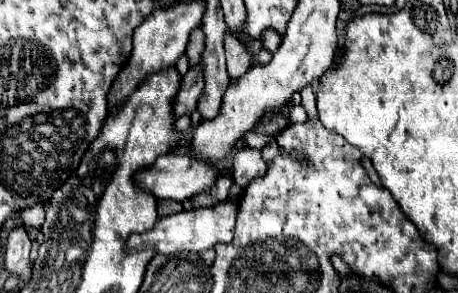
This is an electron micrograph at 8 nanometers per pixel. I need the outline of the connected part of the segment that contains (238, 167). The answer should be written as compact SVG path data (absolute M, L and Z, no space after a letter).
M242 147L236 155L234 155L234 183L240 185L242 189L248 187L248 183L252 183L254 179L260 179L266 173L266 163L260 155L258 149L252 147Z

